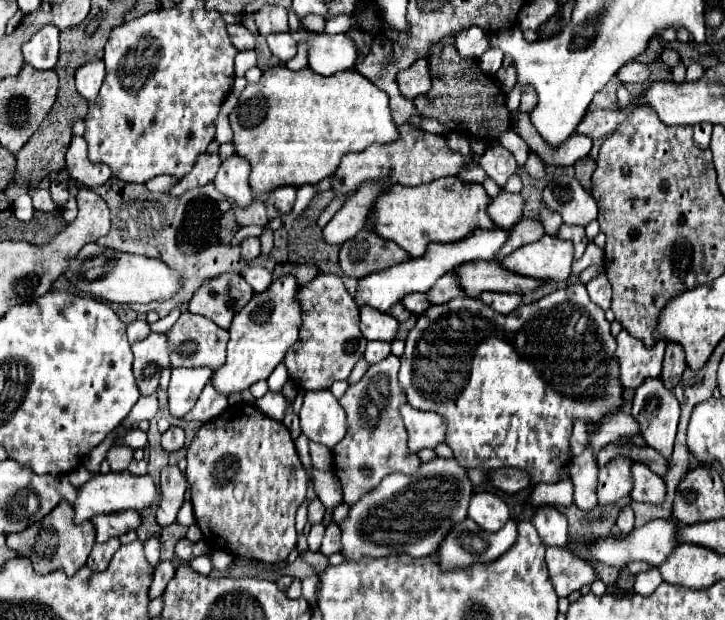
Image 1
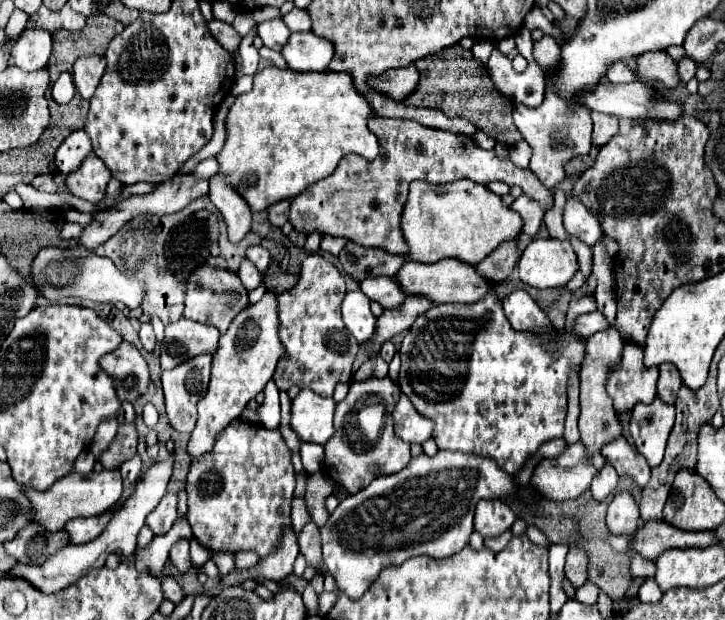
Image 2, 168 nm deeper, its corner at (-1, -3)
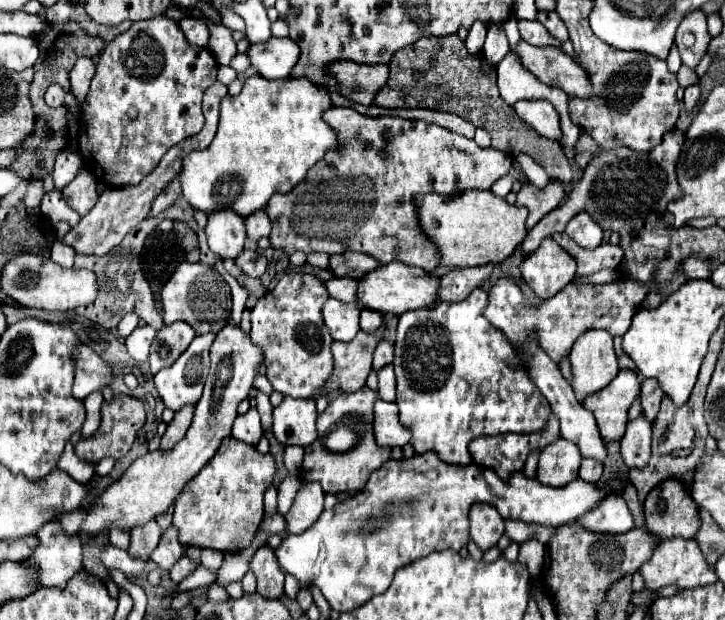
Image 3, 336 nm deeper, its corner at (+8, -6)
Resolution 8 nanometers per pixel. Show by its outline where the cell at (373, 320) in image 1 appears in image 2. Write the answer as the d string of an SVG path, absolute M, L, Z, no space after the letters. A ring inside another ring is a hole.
M359 289L347 291L343 305L341 305L341 313L343 313L345 327L355 335L359 343L365 343L371 339L375 325L377 325L377 317L371 315L369 297L363 291Z

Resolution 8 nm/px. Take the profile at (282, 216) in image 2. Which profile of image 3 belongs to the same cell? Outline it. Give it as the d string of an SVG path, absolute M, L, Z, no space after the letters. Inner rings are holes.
M256 210L256 214L250 214L244 220L244 226L246 226L246 236L254 242L268 236L272 230L272 222L264 210Z

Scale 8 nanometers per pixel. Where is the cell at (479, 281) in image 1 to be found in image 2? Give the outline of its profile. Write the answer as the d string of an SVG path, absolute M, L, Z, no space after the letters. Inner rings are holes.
M441 259L431 265L407 261L397 273L397 281L407 295L425 295L433 303L477 303L487 293L495 291L495 283L481 279L473 265L467 265L457 259Z

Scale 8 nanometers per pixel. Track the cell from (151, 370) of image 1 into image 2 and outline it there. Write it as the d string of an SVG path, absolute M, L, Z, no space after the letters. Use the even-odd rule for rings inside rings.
M123 341L113 353L101 359L101 367L115 377L115 389L119 399L135 403L141 395L147 393L151 385L149 363L139 353L139 349Z

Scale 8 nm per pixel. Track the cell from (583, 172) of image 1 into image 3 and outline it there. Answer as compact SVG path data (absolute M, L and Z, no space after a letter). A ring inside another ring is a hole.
M450 34L444 38L420 38L412 46L396 52L392 56L392 62L388 62L388 68L390 76L374 98L376 106L430 108L452 112L472 122L476 128L484 128L490 134L492 146L496 150L502 150L510 156L524 152L532 156L552 180L560 180L564 184L572 180L572 168L568 158L562 154L562 146L554 140L540 138L536 132L532 132L532 128L524 126L514 108L500 98L496 86L496 66L488 64L482 52L472 56L458 34Z

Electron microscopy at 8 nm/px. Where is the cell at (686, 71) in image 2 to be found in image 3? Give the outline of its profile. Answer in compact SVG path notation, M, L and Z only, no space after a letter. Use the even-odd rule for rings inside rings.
M682 66L682 68L678 70L678 82L682 84L682 88L688 88L688 86L692 86L692 84L700 84L700 78L698 78L698 74L696 74L692 68Z

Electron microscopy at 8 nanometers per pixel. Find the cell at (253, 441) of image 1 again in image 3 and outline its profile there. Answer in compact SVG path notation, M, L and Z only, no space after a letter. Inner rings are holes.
M232 436L224 438L220 450L208 462L194 480L188 482L180 498L174 502L174 518L172 524L178 530L178 542L182 546L198 546L212 548L220 552L240 552L250 546L262 518L264 518L264 490L272 484L276 474L276 462L272 454L260 454L254 446L244 444Z

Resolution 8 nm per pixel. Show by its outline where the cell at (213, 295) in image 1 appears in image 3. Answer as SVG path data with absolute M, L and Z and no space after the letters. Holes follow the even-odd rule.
M182 262L176 272L168 278L168 282L162 286L160 292L160 302L162 302L162 314L164 314L164 324L172 322L188 322L196 334L208 334L208 332L220 332L230 318L232 312L232 296L230 296L230 286L222 278L222 274L206 264L190 264Z

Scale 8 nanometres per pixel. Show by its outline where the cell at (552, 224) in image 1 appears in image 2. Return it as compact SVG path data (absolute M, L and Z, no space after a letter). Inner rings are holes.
M383 117L371 119L369 127L379 139L379 157L375 161L367 161L361 155L345 155L329 177L313 183L313 187L307 187L301 195L293 197L289 221L297 231L321 231L323 235L351 239L363 247L377 247L405 255L407 245L399 229L399 219L407 201L407 185L415 179L427 183L451 183L457 179L471 179L481 185L487 185L489 181L515 183L525 195L539 201L545 211L549 211L555 203L551 189L541 185L529 169L519 169L509 159L501 161L495 151L485 151L473 145L473 139L467 135L429 129L415 121Z

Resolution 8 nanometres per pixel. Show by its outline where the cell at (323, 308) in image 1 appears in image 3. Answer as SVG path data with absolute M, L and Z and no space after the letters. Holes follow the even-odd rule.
M288 272L280 278L274 290L266 292L256 306L252 308L252 332L250 338L256 346L260 346L264 354L264 366L266 366L266 378L272 384L272 388L284 396L290 398L310 398L316 394L324 382L332 374L332 354L330 344L332 336L322 320L322 304L328 300L328 292L324 288L324 282L318 276L312 274L296 274Z

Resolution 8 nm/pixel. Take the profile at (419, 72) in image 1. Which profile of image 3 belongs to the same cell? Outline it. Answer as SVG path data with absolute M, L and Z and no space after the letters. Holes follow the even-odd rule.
M348 60L330 62L326 74L336 78L338 92L350 98L352 102L360 102L370 106L374 102L376 92L388 80L388 66L364 66Z

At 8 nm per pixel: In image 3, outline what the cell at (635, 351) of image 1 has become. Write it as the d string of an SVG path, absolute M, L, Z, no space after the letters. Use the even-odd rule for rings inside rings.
M620 370L618 376L600 392L590 394L582 406L596 418L604 442L614 442L624 436L628 422L628 408L638 398L640 376L632 370Z

